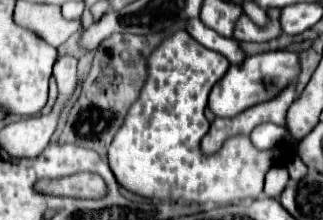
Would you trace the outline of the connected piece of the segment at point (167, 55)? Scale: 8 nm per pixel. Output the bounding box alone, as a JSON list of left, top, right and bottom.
[108,30,292,204]

